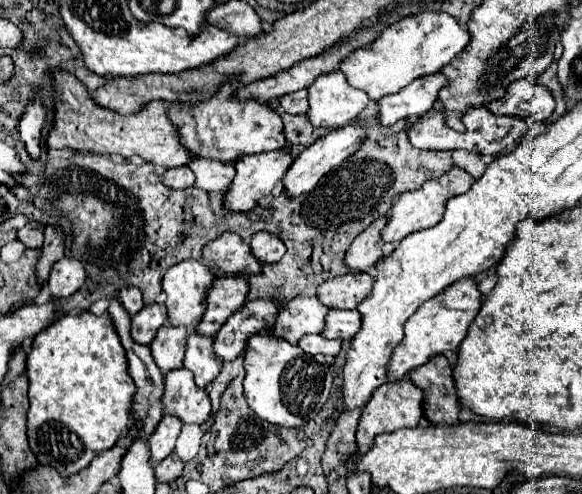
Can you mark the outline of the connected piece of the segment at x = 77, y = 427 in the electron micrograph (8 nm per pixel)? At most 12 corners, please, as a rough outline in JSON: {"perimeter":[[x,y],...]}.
{"perimeter":[[65,314],[27,356],[27,438],[75,474],[131,426],[109,314]]}

